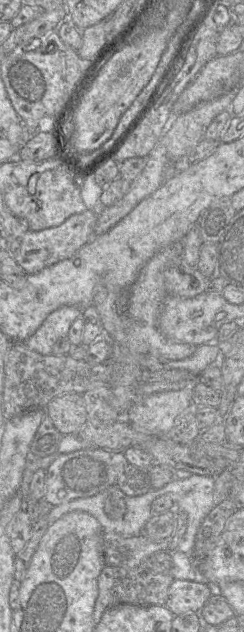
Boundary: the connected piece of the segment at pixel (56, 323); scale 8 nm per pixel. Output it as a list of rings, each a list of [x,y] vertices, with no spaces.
[[[62,306],[53,311],[24,344],[42,355],[52,355],[54,344],[68,335],[72,323],[82,315],[82,309],[77,306]]]

